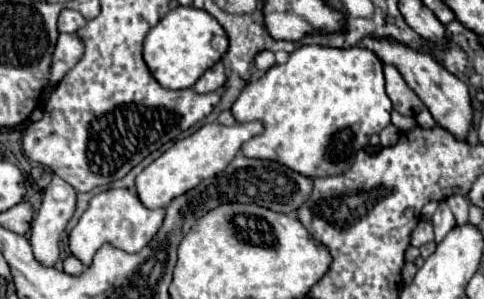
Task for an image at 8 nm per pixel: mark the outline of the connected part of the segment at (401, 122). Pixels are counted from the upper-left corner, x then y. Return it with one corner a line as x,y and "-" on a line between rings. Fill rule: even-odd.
392,113
392,125
396,125
400,131
408,131
408,129
414,129
416,127
416,121
412,117
404,117
400,113

